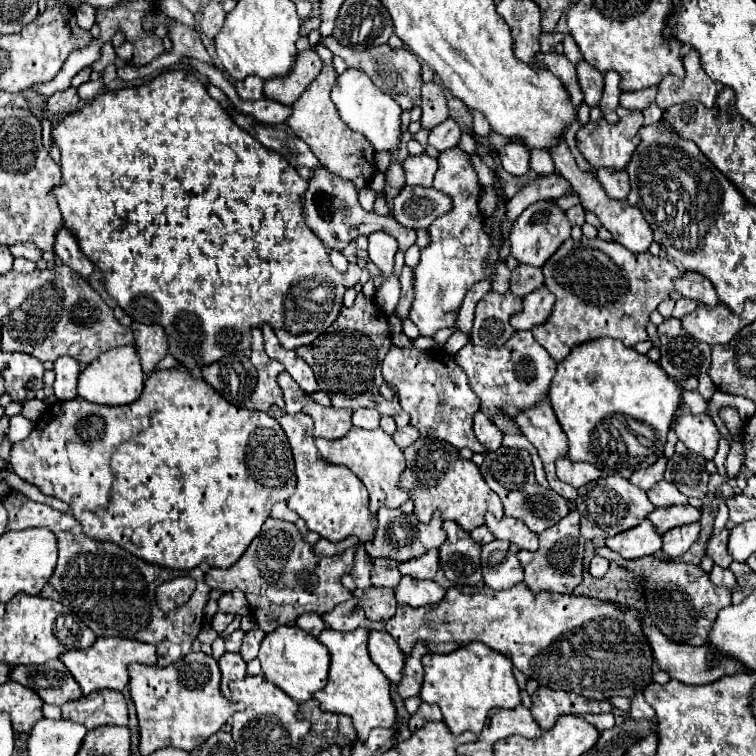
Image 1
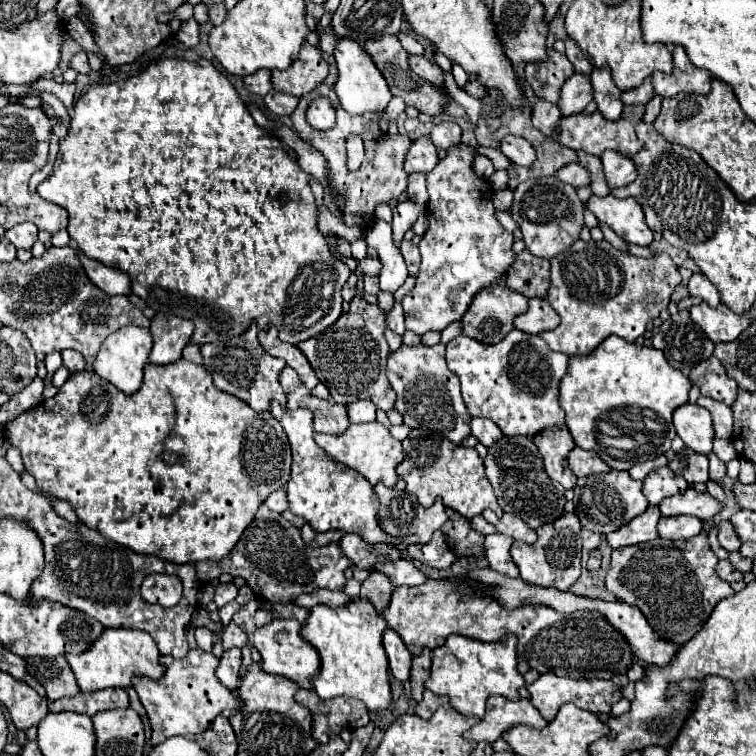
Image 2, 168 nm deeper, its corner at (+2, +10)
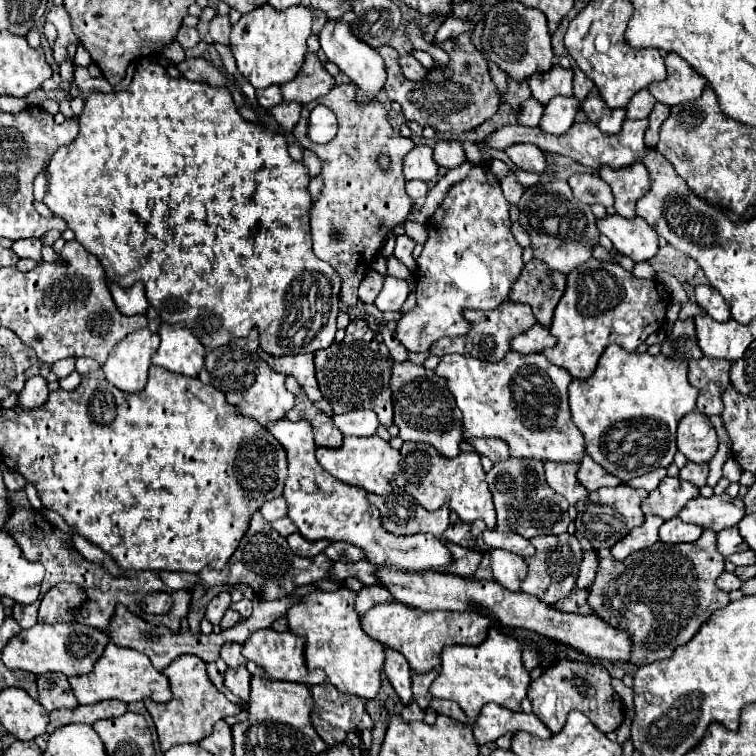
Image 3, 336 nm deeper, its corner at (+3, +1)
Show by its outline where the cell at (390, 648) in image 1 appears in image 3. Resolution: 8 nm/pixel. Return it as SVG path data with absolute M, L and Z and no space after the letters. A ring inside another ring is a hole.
M389 647L385 649L385 673L387 673L387 679L391 681L395 693L401 697L403 705L409 705L409 701L413 699L411 697L411 667L407 663L407 659L399 653L399 651L391 651Z

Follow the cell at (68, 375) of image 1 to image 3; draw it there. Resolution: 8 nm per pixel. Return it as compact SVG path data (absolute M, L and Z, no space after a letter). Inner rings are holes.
M81 357L81 359L77 359L75 371L77 371L79 375L89 375L89 373L97 371L99 367L101 367L101 365L99 365L99 361L95 361L95 359L89 359L89 357Z

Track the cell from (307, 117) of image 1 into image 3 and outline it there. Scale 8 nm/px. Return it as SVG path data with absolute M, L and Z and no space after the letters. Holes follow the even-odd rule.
M353 83L335 85L325 97L315 103L303 105L301 121L293 129L293 137L301 147L313 149L321 159L323 189L311 209L311 233L313 251L319 259L327 261L341 277L339 299L345 307L357 307L357 289L365 273L371 269L373 259L383 247L389 231L403 225L413 211L413 199L405 193L405 177L401 173L403 157L415 147L407 137L401 137L389 123L387 109L371 99L357 101L359 87ZM325 103L339 119L339 139L325 145L317 145L307 137L309 113L315 105ZM387 153L391 157L391 169L383 171L377 163L377 155ZM333 233L341 233L341 239L333 239Z

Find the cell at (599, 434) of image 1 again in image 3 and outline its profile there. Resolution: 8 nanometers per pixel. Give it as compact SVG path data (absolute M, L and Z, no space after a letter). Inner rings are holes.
M609 345L591 379L573 379L569 385L573 423L585 437L589 457L623 483L657 467L669 467L677 453L677 423L695 409L699 395L689 383L687 371L687 361L675 361L661 353L627 353Z

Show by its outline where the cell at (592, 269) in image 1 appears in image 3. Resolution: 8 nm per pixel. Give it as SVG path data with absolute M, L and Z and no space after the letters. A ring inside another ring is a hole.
M589 259L589 263L583 263L577 267L577 271L569 273L569 283L565 289L565 295L561 297L561 303L555 309L553 323L549 327L549 333L557 337L557 345L545 355L549 361L557 367L563 367L571 373L575 379L589 379L597 367L597 361L607 345L617 343L625 351L635 351L651 333L659 331L665 321L665 309L671 303L671 295L665 291L665 287L655 279L637 279L633 273L625 271L617 263L601 263L597 259Z

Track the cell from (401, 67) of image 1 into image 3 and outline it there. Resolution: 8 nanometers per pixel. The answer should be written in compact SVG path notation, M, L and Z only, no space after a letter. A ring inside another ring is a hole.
M473 29L443 41L443 51L449 55L449 65L435 63L435 67L427 73L423 81L409 81L401 75L401 69L397 67L399 53L391 45L383 45L377 49L387 67L387 97L401 105L407 121L417 121L421 127L429 125L437 133L463 135L465 131L479 127L497 113L499 91L491 81L487 59L471 41L471 33Z

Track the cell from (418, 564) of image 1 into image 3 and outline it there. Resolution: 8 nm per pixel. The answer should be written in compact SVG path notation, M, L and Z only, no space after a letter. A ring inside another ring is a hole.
M445 543L445 545L453 553L453 565L445 569L447 573L461 575L461 577L469 577L469 575L473 575L477 571L477 567L479 567L479 563L483 559L483 555L479 551L471 551L471 549L453 545L453 543Z

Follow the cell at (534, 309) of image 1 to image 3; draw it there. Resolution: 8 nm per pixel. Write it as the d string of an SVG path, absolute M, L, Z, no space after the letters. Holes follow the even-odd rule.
M537 323L529 331L525 331L525 335L517 335L517 339L513 339L511 343L511 349L521 355L529 355L529 353L543 353L547 347L553 347L555 343L557 339L547 331L547 327L541 327Z

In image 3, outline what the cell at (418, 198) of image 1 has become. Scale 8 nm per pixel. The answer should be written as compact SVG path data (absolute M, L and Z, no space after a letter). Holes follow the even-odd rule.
M407 181L407 195L411 199L421 199L427 195L427 183L425 181Z

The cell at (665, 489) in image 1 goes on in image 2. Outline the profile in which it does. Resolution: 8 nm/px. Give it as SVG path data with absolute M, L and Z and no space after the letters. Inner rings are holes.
M664 466L664 468L652 470L644 478L642 492L644 492L644 496L648 498L650 504L658 504L668 496L684 494L686 488L688 488L688 482L684 478L678 478L678 474L674 474L668 466Z

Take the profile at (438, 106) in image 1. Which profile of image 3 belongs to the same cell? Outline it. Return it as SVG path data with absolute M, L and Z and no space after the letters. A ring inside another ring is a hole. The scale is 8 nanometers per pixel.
M413 55L399 57L399 67L401 67L401 73L411 81L421 81L427 75L427 69Z

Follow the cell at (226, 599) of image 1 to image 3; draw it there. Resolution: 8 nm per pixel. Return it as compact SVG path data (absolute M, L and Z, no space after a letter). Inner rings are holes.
M223 591L223 593L219 593L217 597L213 597L213 599L209 601L207 611L205 611L205 617L207 617L213 625L217 625L217 623L221 621L221 617L225 615L225 611L229 609L229 605L231 605L231 595L229 595L227 591Z

